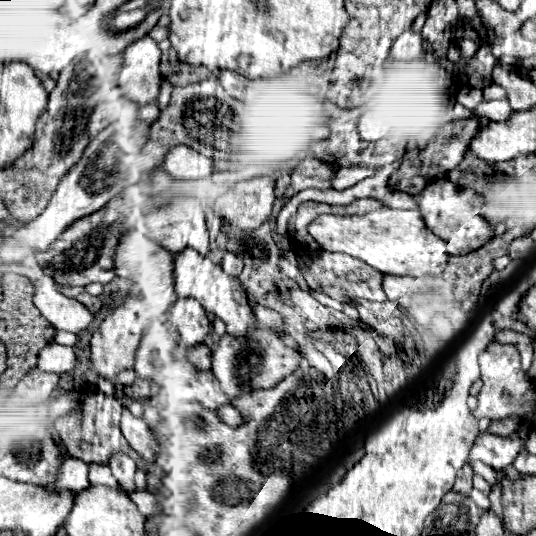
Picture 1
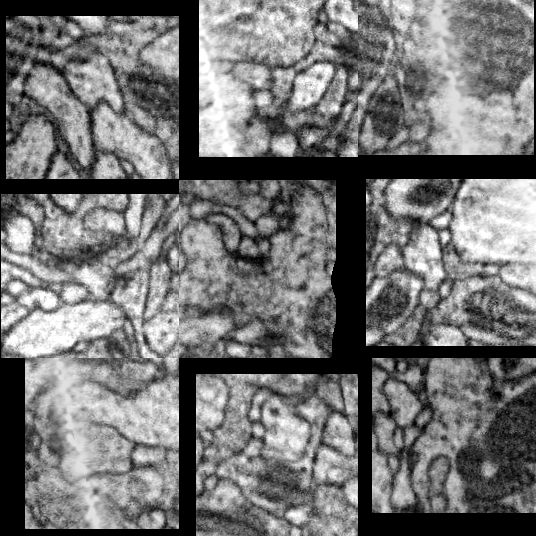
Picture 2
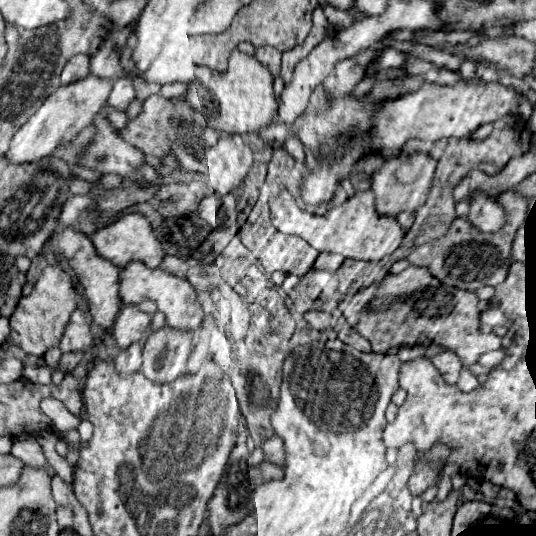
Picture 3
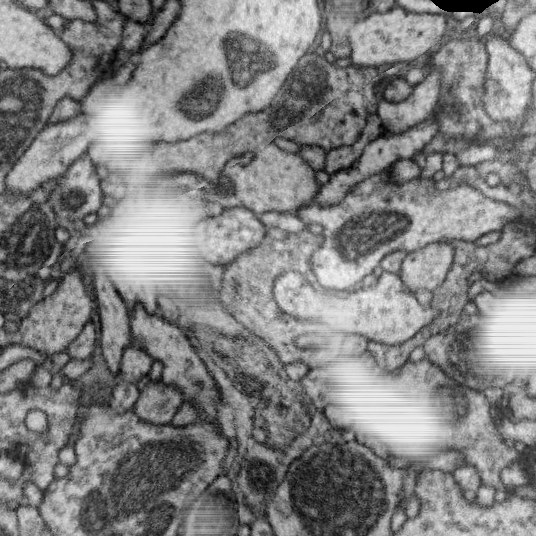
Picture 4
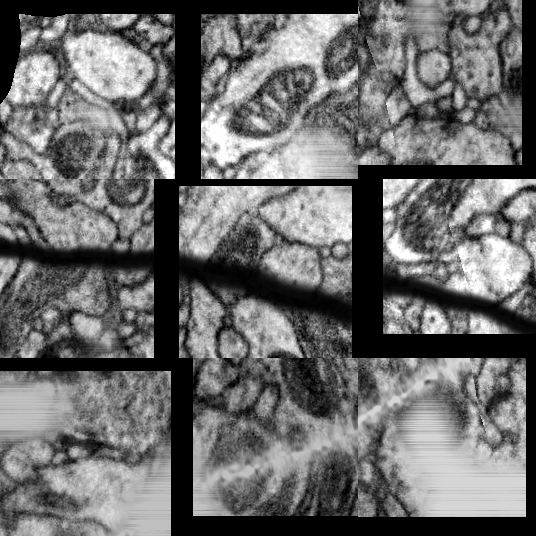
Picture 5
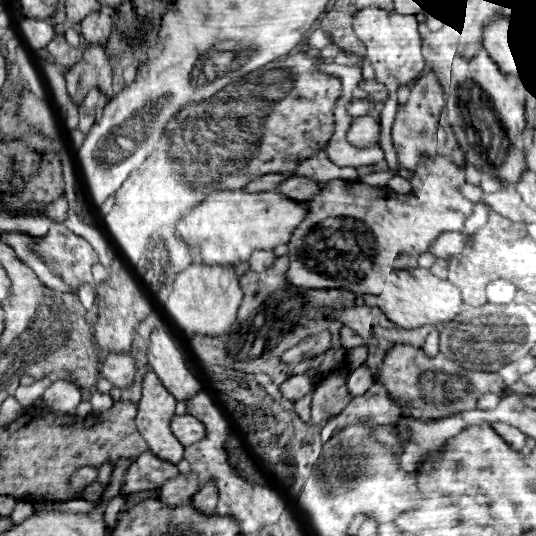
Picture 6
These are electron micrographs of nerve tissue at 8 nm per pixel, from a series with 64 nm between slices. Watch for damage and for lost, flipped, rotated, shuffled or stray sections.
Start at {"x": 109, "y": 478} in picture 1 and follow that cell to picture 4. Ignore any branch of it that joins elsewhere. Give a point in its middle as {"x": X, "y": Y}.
{"x": 11, "y": 468}

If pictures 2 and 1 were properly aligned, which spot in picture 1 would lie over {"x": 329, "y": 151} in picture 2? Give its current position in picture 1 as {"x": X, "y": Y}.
{"x": 391, "y": 181}

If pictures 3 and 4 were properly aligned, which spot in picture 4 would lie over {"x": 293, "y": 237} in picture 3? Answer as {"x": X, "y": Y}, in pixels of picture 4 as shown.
{"x": 310, "y": 320}

